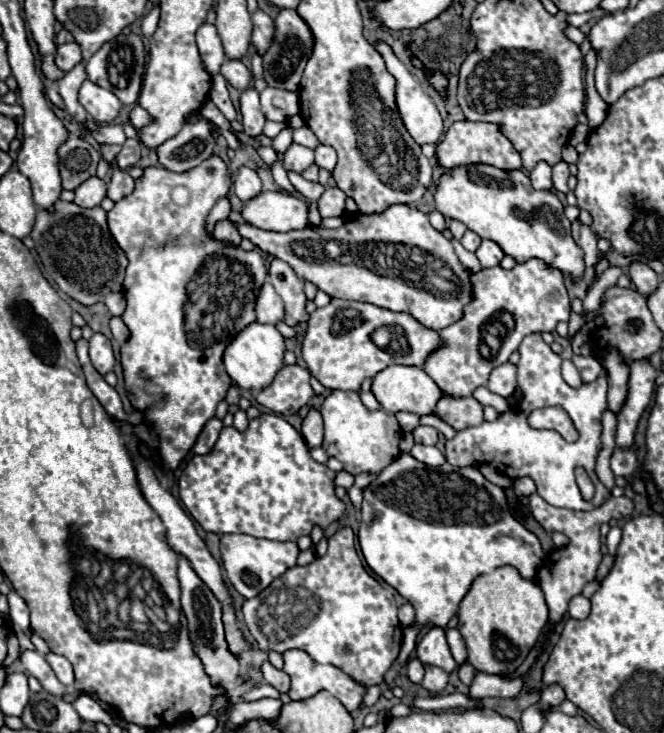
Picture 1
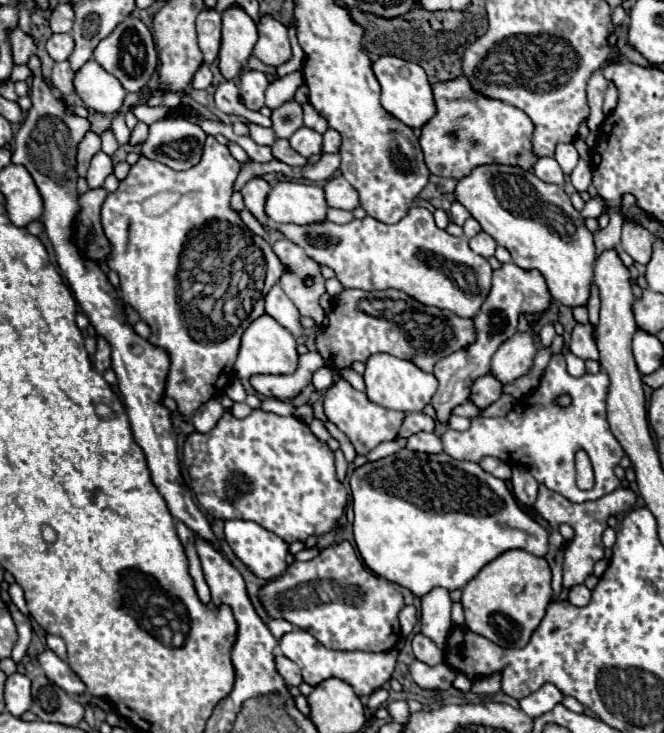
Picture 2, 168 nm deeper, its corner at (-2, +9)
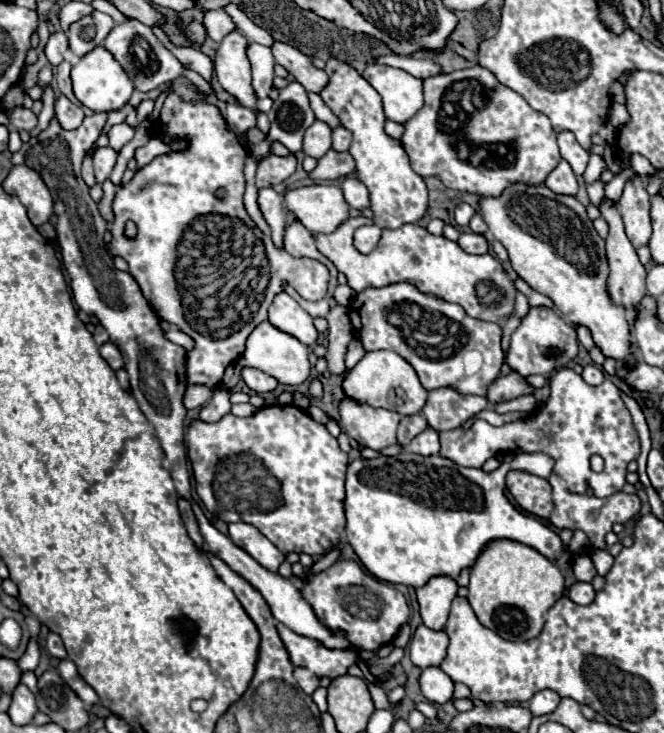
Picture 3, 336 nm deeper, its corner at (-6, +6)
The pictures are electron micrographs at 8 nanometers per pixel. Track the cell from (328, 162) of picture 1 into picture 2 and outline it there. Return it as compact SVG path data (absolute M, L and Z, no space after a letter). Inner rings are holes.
M327 129L323 133L323 153L337 153L341 145L341 135L333 129Z

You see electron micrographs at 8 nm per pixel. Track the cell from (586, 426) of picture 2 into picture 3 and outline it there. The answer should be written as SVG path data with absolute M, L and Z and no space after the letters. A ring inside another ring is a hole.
M563 368L553 374L549 400L545 404L541 404L527 420L511 422L511 424L497 428L497 426L491 426L489 422L477 418L469 430L455 428L449 432L441 432L439 438L441 438L441 452L439 454L447 460L453 460L459 466L469 466L469 468L481 468L485 464L485 460L489 460L501 452L545 452L555 460L553 472L559 474L567 482L569 490L583 494L587 488L591 488L595 492L595 496L601 496L601 498L623 490L627 464L639 456L639 436L637 436L631 414L629 414L627 406L623 404L623 398L619 394L617 386L609 378L599 386L589 386L571 368ZM593 454L599 454L605 460L605 468L599 474L593 472L589 466L589 458Z

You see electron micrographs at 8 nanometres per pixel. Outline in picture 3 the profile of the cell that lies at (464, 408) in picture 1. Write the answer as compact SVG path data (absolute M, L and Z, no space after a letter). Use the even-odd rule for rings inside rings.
M511 372L503 378L497 378L493 384L491 384L491 390L487 394L487 400L493 404L493 402L507 402L507 400L513 400L513 398L519 398L519 396L525 396L525 394L533 394L535 388L517 372Z

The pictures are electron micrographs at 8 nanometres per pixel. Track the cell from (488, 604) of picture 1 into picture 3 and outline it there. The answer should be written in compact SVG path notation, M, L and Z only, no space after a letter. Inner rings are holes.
M491 540L471 566L469 602L479 622L505 640L531 640L543 624L545 612L563 596L565 580L561 570L535 548L515 540Z

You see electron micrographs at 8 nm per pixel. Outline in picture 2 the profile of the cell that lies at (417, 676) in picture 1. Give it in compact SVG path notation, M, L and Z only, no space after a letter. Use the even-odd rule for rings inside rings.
M417 659L411 663L409 671L411 671L413 681L423 689L449 689L453 679L459 673L453 667L449 667L445 661L435 665L435 667L429 667Z

